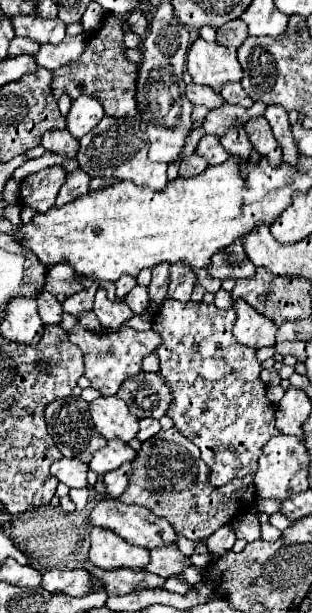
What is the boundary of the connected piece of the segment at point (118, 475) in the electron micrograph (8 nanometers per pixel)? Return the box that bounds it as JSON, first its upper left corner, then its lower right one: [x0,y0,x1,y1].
[103,463,131,497]

